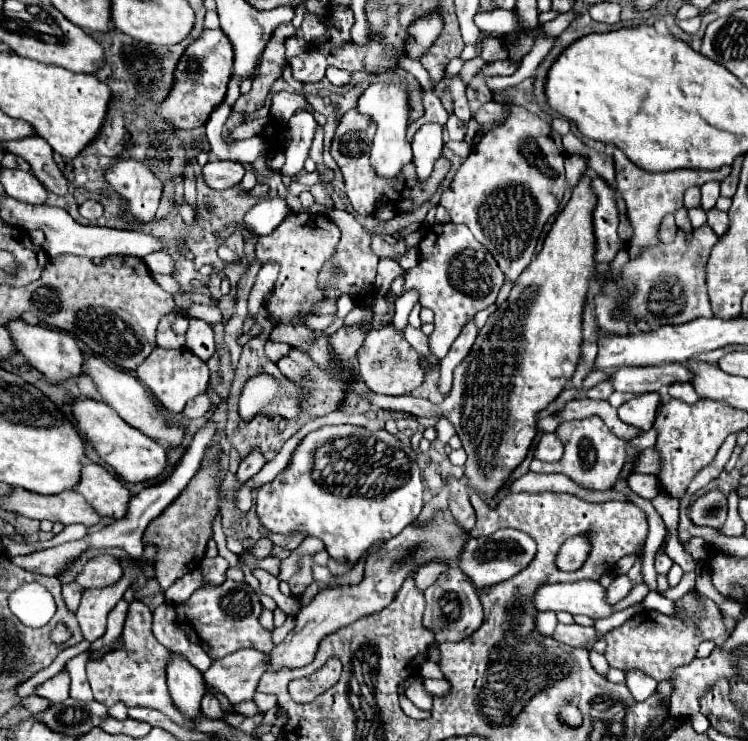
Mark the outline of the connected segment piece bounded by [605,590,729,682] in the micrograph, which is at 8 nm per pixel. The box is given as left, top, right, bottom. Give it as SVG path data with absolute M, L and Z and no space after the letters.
M699 590L687 592L675 602L673 614L661 614L653 610L645 610L629 618L623 625L611 630L605 636L607 650L605 658L611 668L621 670L641 670L657 682L667 680L675 666L685 666L695 658L695 652L703 640L713 640L717 646L727 640L727 630L721 620L721 610L713 604L713 600L705 598Z

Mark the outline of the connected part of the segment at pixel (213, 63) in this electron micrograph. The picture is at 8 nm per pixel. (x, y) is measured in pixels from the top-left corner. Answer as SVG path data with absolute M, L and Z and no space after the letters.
M205 30L201 38L185 50L175 70L175 88L169 98L159 106L159 116L163 116L177 130L203 126L209 120L209 114L225 100L227 84L231 80L233 58L235 56L231 50L231 42L227 42L223 30Z

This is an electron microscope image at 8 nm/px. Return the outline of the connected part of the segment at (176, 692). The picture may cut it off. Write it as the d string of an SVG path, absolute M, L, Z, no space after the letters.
M173 654L173 660L167 666L167 684L175 708L185 714L189 722L195 722L201 714L201 698L205 694L205 682L197 668L187 660Z

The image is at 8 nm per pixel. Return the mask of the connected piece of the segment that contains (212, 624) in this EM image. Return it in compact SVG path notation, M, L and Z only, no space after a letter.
M225 580L221 586L205 586L199 588L189 600L177 604L176 624L191 642L196 643L213 658L219 660L227 654L233 654L241 648L255 648L259 652L269 652L273 648L271 630L259 624L261 602L257 592L247 582Z

